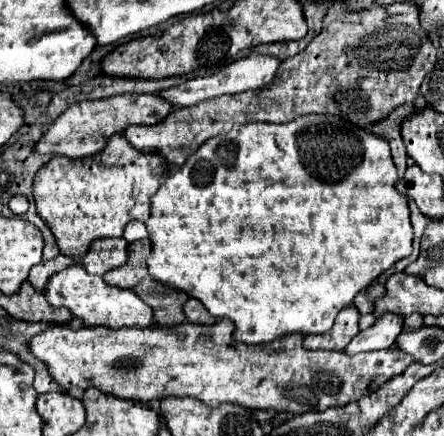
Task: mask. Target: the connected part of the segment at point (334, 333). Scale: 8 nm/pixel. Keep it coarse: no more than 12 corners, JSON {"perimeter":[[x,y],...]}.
{"perimeter":[[342,309],[334,327],[306,335],[306,349],[342,351],[358,335],[360,313]]}

